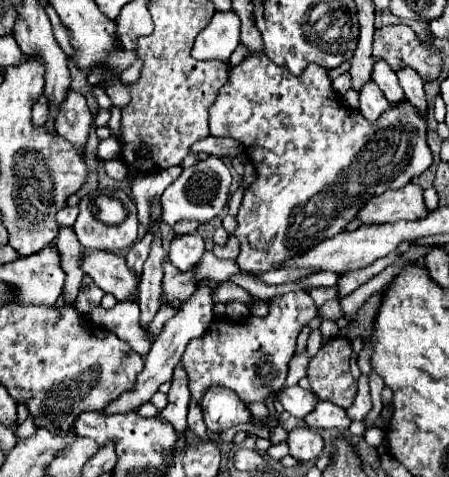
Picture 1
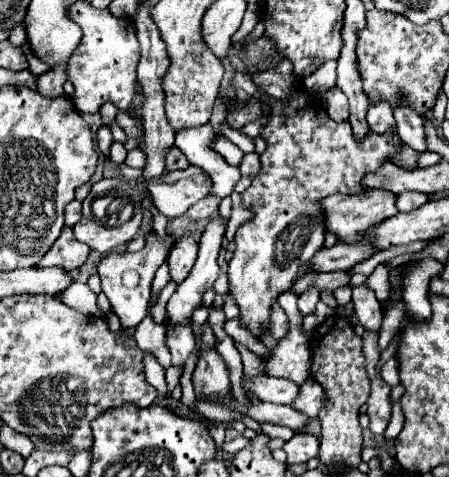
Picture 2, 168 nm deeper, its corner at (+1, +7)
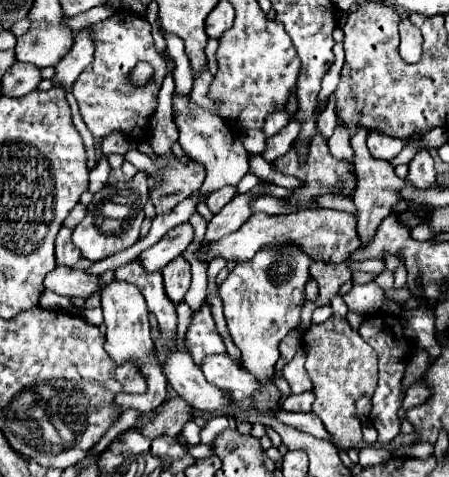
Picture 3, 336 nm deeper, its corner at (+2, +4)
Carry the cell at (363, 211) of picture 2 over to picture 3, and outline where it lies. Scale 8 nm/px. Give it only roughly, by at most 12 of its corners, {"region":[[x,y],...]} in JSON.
{"region":[[335,209],[255,213],[207,257],[247,261],[263,245],[297,243],[341,263],[361,245],[357,215]]}

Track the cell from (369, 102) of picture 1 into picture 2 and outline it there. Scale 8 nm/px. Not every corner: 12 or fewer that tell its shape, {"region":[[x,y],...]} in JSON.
{"region":[[370,104],[366,120],[370,132],[396,130],[388,104]]}

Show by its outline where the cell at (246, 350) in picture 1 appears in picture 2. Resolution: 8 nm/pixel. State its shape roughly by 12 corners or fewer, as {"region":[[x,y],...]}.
{"region":[[298,294],[278,302],[290,332],[272,350],[264,374],[302,386],[310,378],[308,338]]}

